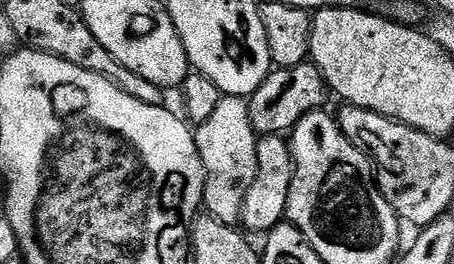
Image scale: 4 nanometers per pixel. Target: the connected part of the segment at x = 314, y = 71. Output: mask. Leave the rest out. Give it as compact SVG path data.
M304 63L288 69L272 68L265 83L257 87L257 91L247 102L249 119L259 137L287 135L305 114L322 110L326 106L323 104L327 97L329 98L327 83L316 65Z

